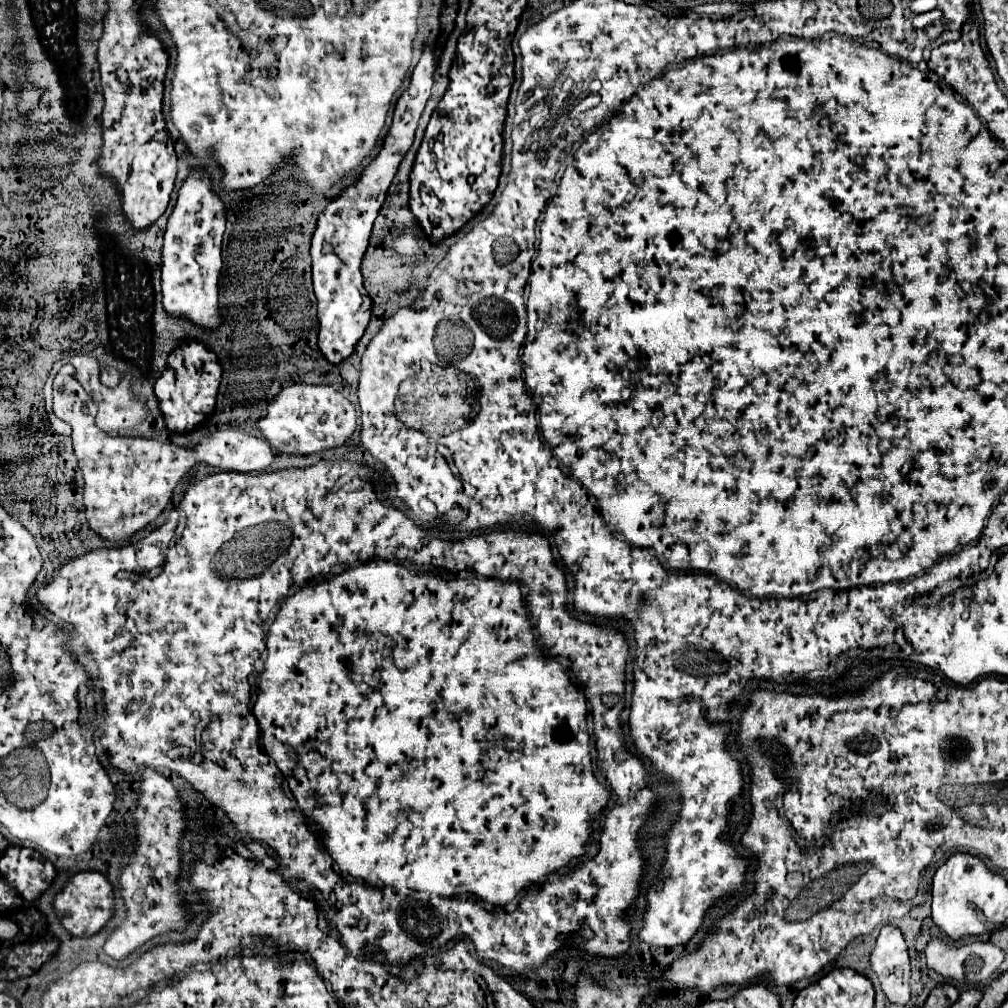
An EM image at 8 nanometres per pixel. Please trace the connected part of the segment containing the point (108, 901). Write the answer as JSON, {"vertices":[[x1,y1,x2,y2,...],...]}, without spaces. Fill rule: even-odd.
{"vertices":[[81,872,73,876,69,884,63,888,63,892,57,894,55,898,55,912,61,918,61,924,73,936,93,936,99,930,103,930,107,922,113,918,113,906,115,906,113,886,99,872]]}

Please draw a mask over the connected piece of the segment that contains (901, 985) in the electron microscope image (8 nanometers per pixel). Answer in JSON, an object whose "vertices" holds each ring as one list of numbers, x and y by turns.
{"vertices":[[883,926,871,954,871,966,883,986,885,996,895,1004,909,1002,911,964,903,932,895,926]]}

